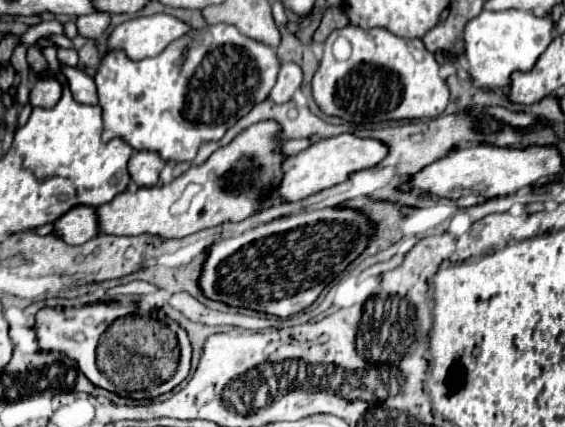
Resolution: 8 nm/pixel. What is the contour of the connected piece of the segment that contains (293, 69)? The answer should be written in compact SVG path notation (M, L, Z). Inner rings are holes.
M286 62L280 66L280 72L278 72L278 80L276 80L276 86L272 88L270 92L270 100L276 102L276 104L284 104L292 98L292 94L300 88L302 84L302 70L298 64L292 64L292 62Z

